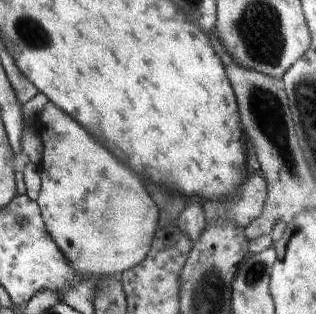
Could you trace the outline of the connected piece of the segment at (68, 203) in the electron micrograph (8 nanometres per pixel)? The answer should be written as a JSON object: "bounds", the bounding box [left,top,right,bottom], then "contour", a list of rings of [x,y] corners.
{"bounds":[34,102,158,277],"contour":[[[48,102],[36,121],[37,130],[43,143],[42,161],[38,166],[41,188],[34,196],[42,209],[44,223],[58,244],[60,251],[72,263],[74,271],[80,271],[84,277],[117,277],[124,271],[139,265],[151,251],[158,207],[150,193],[144,189],[144,183],[136,171],[120,163],[110,151],[96,143],[85,127],[72,119],[67,112]]]}

